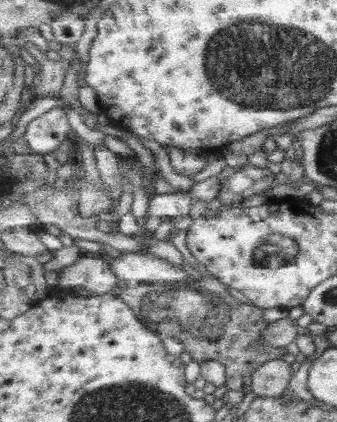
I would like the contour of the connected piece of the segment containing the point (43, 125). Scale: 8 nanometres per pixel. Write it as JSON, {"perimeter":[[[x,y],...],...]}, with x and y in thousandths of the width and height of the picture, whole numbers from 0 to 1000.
{"perimeter":[[[163,254],[98,282],[77,301],[71,327],[92,358],[113,365],[163,360],[199,322],[214,322],[193,254]]]}

